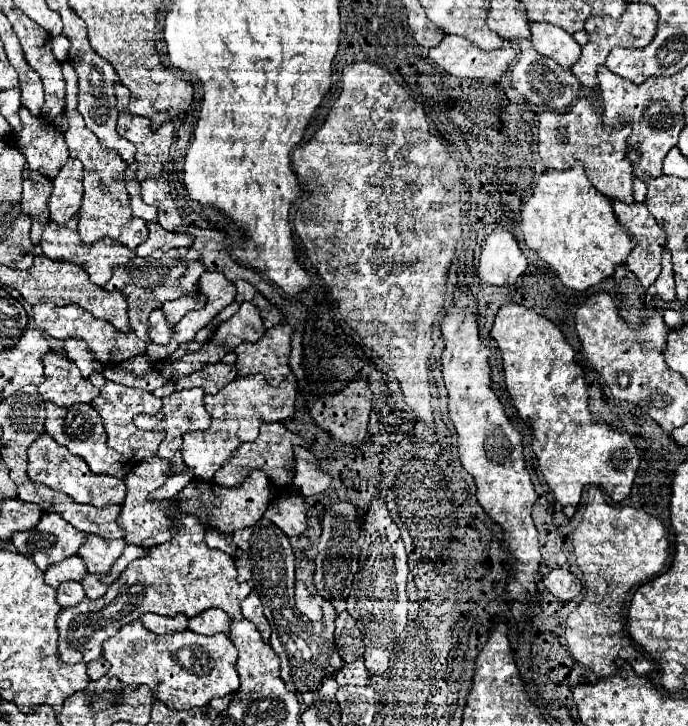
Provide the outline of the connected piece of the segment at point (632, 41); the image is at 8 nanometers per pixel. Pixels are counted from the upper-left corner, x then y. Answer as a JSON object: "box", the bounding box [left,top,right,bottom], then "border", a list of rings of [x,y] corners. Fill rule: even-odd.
{"box":[572,3,658,89],"border":[[[628,3],[626,11],[616,19],[614,17],[590,17],[584,23],[584,29],[588,33],[588,43],[582,47],[580,59],[572,65],[572,73],[580,79],[584,87],[596,89],[596,67],[604,65],[608,53],[614,47],[646,47],[656,33],[656,21],[658,21],[656,9],[652,9],[650,5],[642,5],[642,3]]]}

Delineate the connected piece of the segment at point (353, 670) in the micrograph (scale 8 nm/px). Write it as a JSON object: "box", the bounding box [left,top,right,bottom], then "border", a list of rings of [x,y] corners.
{"box":[333,657,370,686],"border":[[[360,657],[354,663],[346,663],[340,671],[337,671],[333,677],[338,681],[338,685],[358,685],[364,686],[370,681],[370,671],[364,667],[364,657]]]}

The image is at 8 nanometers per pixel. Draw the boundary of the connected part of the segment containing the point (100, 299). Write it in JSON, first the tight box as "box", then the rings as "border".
{"box":[12,255,130,333],"border":[[[36,255],[34,265],[26,271],[12,269],[12,287],[22,293],[22,297],[30,303],[54,303],[58,307],[64,305],[78,305],[86,311],[90,311],[96,319],[104,319],[112,323],[120,333],[130,331],[130,317],[128,317],[128,301],[124,293],[120,291],[106,291],[104,287],[98,287],[90,281],[88,273],[74,263],[68,261],[52,261],[46,255]]]}

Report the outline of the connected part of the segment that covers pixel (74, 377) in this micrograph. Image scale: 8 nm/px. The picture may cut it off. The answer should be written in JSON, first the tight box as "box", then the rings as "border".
{"box":[38,353,100,407],"border":[[[60,353],[44,355],[44,383],[38,391],[44,401],[52,401],[60,407],[70,407],[74,403],[92,403],[100,391],[86,377],[80,375],[76,363],[68,361]]]}

